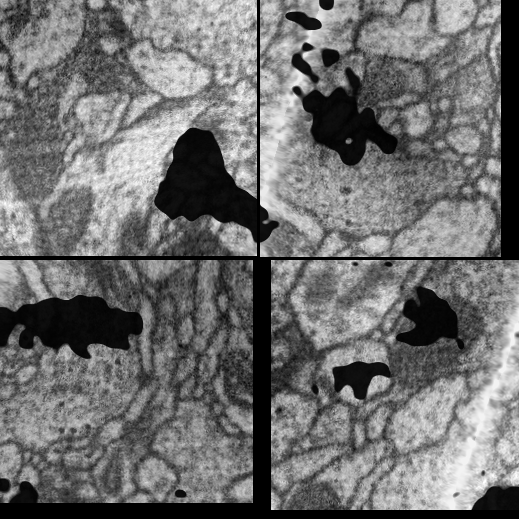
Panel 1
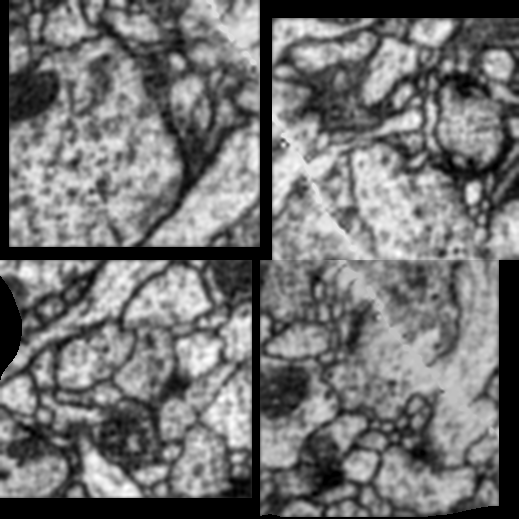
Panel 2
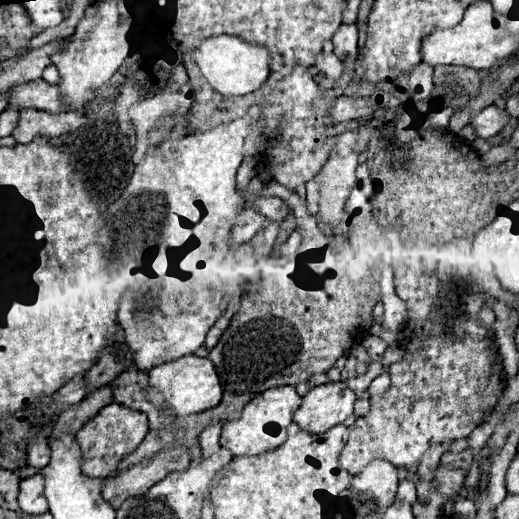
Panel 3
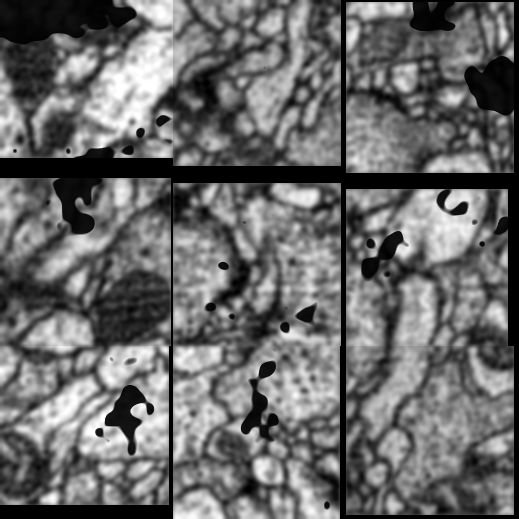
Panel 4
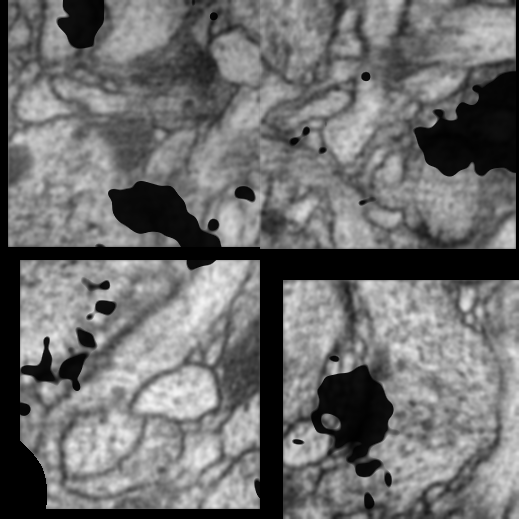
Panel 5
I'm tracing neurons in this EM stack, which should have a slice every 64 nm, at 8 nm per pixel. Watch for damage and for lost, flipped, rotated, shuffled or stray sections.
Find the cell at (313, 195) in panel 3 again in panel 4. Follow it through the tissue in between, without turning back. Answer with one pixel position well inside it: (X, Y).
(243, 126)

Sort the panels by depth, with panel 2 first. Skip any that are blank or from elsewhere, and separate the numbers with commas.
2, 5, 4, 1, 3

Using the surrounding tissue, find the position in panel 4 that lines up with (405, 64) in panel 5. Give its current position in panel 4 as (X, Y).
(319, 13)

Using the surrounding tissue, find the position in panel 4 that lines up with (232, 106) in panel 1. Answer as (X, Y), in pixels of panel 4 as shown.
(220, 53)

